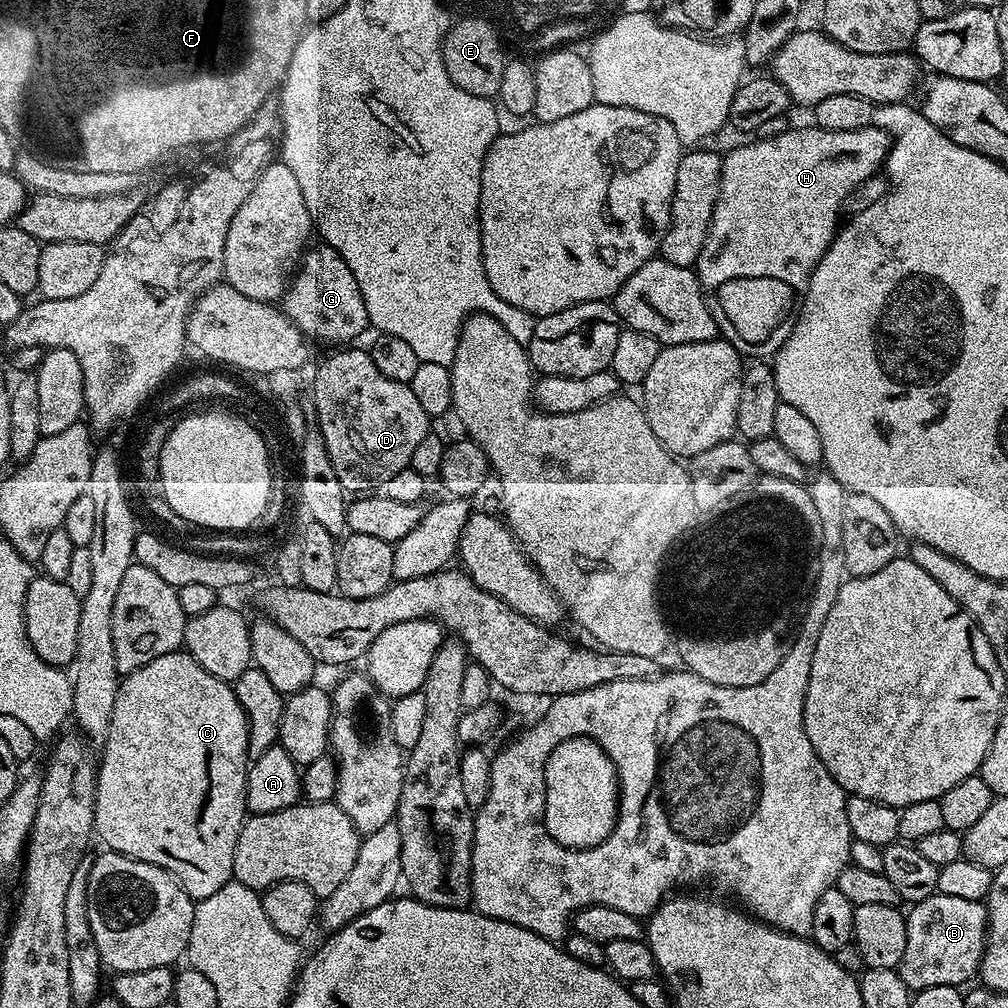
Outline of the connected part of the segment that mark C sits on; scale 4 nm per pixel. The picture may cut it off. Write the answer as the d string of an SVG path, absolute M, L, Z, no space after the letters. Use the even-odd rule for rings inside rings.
M177 650L170 654L162 654L162 658L154 658L154 662L146 662L138 670L127 673L118 686L118 694L114 698L114 714L110 718L108 737L102 745L104 757L99 757L96 774L96 826L95 835L104 839L105 849L121 852L131 860L141 860L159 868L165 868L174 879L186 890L186 894L193 901L199 902L210 898L222 890L232 879L234 866L234 850L238 846L238 834L242 830L248 799L246 786L248 785L248 719L236 697L236 689L231 683L222 678L214 678L210 670L202 670L198 662L187 650Z

